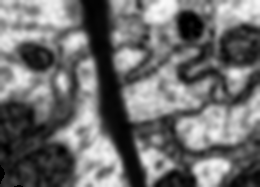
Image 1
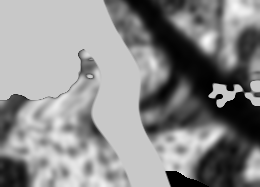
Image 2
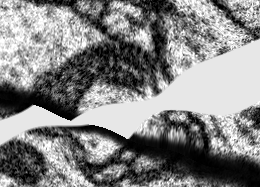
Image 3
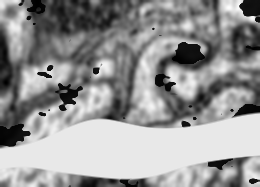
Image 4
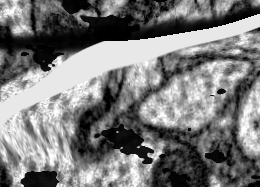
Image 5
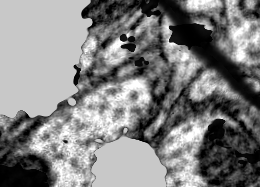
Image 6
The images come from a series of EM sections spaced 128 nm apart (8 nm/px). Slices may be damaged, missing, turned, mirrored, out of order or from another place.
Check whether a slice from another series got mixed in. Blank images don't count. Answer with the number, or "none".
3

